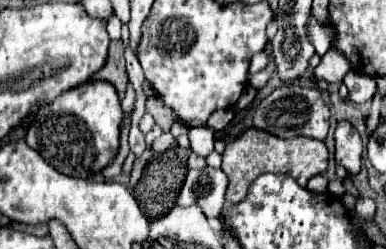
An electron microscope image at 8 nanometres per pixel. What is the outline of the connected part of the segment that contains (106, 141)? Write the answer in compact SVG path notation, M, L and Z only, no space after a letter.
M91 80L61 92L53 102L41 106L27 128L25 142L59 172L75 178L89 178L117 156L121 118L123 112L117 90L105 80Z

